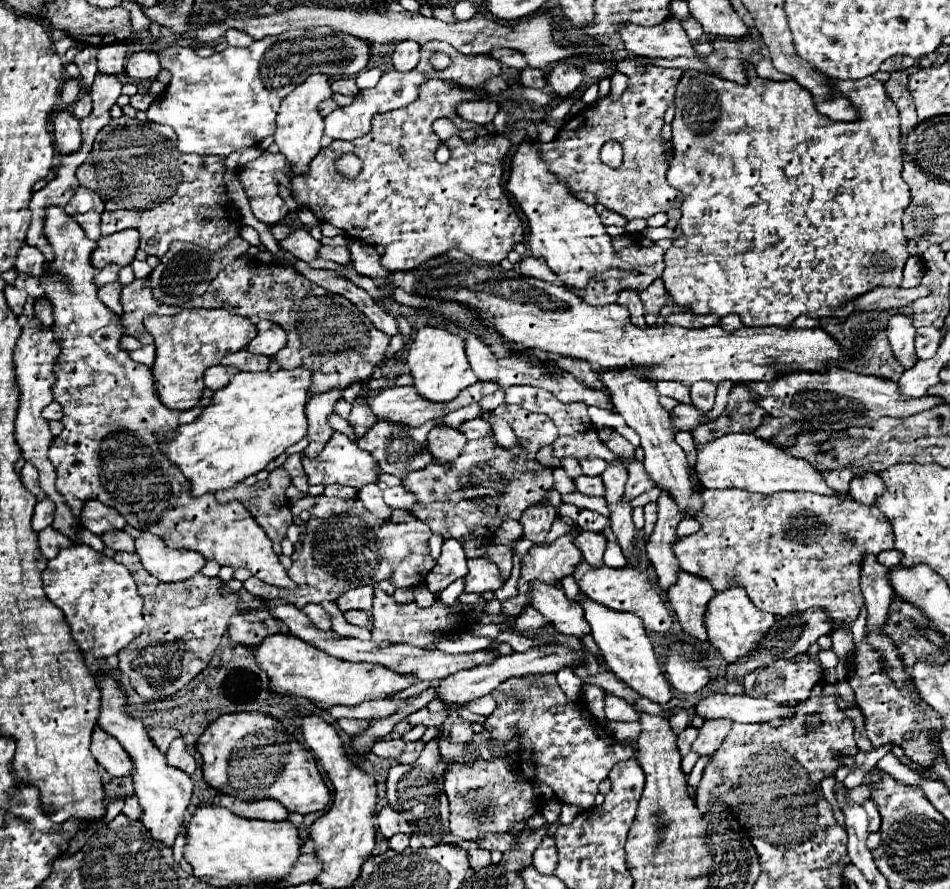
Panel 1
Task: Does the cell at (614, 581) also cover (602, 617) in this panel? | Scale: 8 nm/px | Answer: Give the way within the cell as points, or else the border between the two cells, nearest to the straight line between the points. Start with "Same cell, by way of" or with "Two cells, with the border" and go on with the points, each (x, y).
Two cells, with the border (581, 593), (584, 593), (590, 600), (607, 606), (609, 609), (637, 614), (638, 618), (643, 622), (647, 633), (651, 635)

